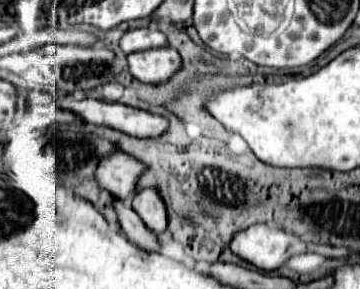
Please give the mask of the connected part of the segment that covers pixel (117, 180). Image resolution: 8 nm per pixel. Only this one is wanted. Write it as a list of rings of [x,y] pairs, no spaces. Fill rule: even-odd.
[[[114,153],[108,155],[108,159],[104,159],[98,165],[98,185],[106,187],[106,191],[110,191],[116,199],[130,199],[136,191],[138,179],[144,175],[146,165],[142,161],[138,161],[136,157],[128,155],[128,153]]]

